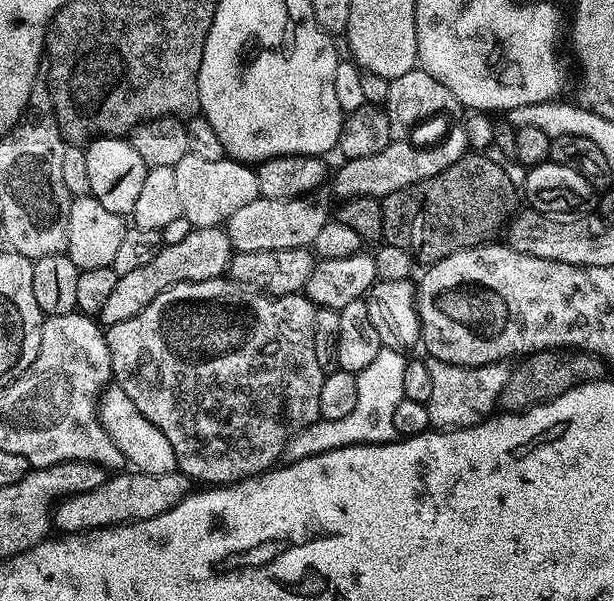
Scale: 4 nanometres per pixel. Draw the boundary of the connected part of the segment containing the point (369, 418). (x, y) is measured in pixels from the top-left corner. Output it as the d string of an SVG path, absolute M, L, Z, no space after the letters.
M383 345L380 353L376 353L372 365L364 369L358 375L356 393L362 399L362 411L352 409L348 417L340 417L340 421L328 421L319 418L317 423L300 429L286 443L282 451L282 459L286 463L304 461L306 457L319 455L332 449L351 447L357 443L393 443L399 438L396 433L396 425L392 425L392 416L396 405L404 399L404 365L407 356L401 351L393 351L392 348Z

